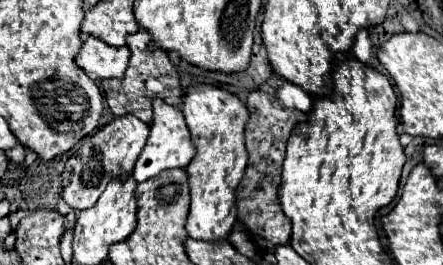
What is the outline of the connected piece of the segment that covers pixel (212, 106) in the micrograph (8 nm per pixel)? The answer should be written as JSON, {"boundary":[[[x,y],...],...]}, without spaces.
{"boundary":[[[195,83],[187,87],[181,111],[191,131],[191,141],[197,149],[193,161],[187,165],[191,189],[191,207],[185,225],[187,233],[193,239],[225,239],[237,217],[235,187],[239,185],[247,165],[245,123],[249,119],[249,109],[237,95],[221,87]]]}

